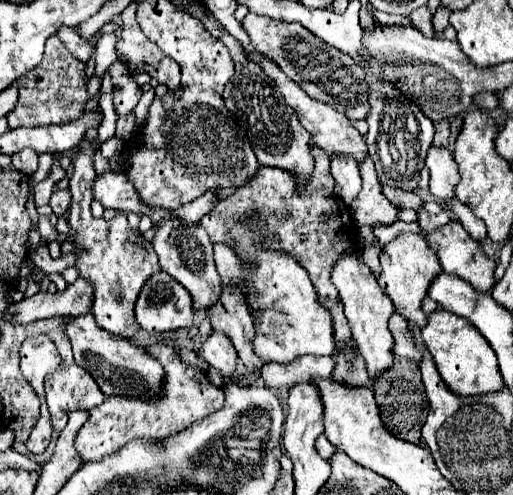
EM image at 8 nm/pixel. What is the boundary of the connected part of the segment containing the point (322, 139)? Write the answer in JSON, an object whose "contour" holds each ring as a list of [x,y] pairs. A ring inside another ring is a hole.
{"contour":[[[244,49],[244,53],[246,53],[246,57],[248,57],[250,61],[258,63],[258,65],[264,69],[264,73],[278,85],[278,89],[280,89],[280,93],[284,95],[286,103],[296,111],[300,123],[302,123],[304,129],[312,135],[312,141],[314,141],[320,149],[324,149],[328,155],[332,155],[332,153],[346,153],[346,155],[352,155],[356,161],[362,161],[362,159],[368,155],[368,153],[366,153],[366,151],[368,151],[366,139],[352,127],[352,123],[350,123],[348,117],[344,117],[342,113],[338,113],[338,111],[336,111],[334,107],[330,107],[328,103],[322,103],[322,101],[318,101],[318,99],[312,99],[308,93],[304,93],[304,89],[300,89],[300,85],[296,85],[296,81],[288,79],[288,77],[282,73],[282,69],[280,69],[274,61],[268,61],[268,59],[264,59],[264,57],[256,55],[256,53],[250,53],[250,51],[246,51],[246,49]]]}

